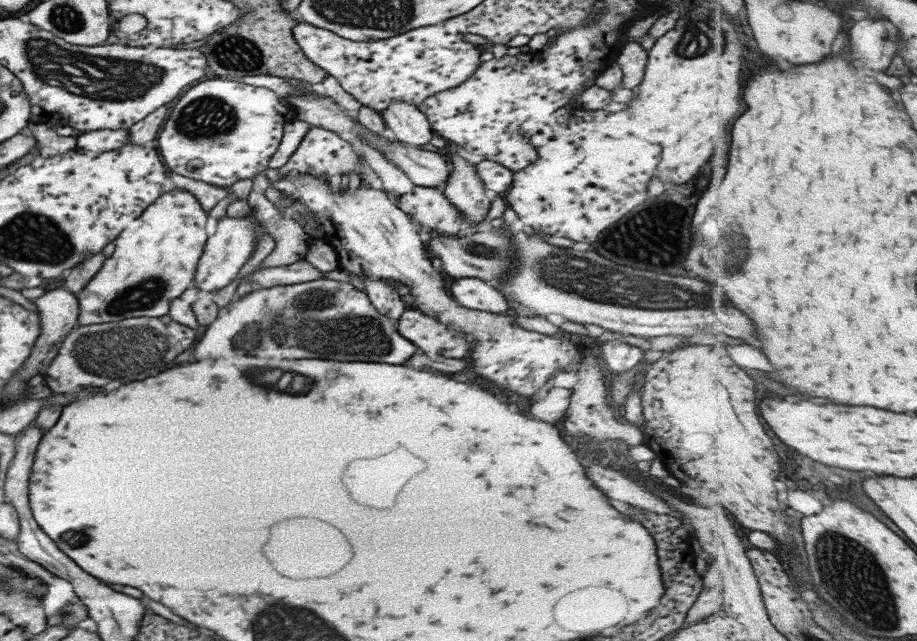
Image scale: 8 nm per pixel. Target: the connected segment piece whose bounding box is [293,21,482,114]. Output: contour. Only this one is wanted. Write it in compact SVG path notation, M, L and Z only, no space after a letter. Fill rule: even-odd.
M303 21L294 26L293 37L303 53L314 64L323 68L328 75L334 76L342 88L348 94L352 94L360 104L379 114L395 100L419 106L423 100L430 98L430 96L462 84L481 65L481 47L473 42L464 41L462 34L446 34L444 24L439 23L426 26L426 28L415 28L384 40L353 41Z

